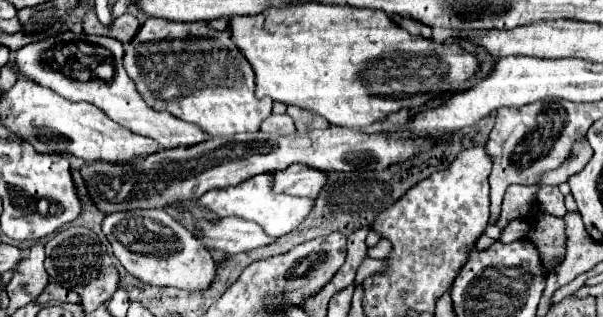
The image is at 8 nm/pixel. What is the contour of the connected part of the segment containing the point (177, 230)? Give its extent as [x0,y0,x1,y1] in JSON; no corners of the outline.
[103,208,217,292]

